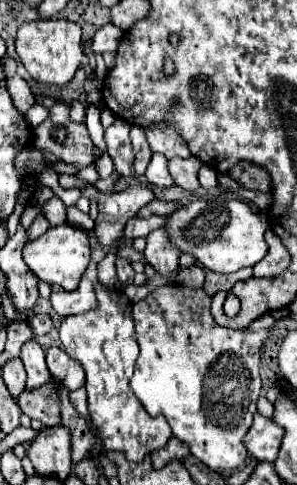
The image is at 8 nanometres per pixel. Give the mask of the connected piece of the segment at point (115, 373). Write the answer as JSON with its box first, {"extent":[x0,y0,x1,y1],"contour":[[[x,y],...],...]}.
{"extent":[60,283,172,461],"contour":[[[96,283],[96,297],[98,307],[94,311],[82,313],[82,315],[68,315],[64,317],[60,325],[60,343],[64,351],[80,361],[80,365],[86,371],[86,391],[88,391],[88,409],[92,415],[94,425],[98,427],[98,435],[104,443],[104,451],[122,451],[126,453],[126,459],[130,461],[142,461],[144,455],[150,455],[152,451],[158,451],[166,445],[166,441],[172,437],[168,421],[158,415],[150,417],[138,397],[130,389],[130,377],[134,371],[134,363],[138,357],[138,341],[134,331],[134,319],[132,319],[132,301],[126,297],[124,291],[118,289],[106,289],[104,285]]]}

